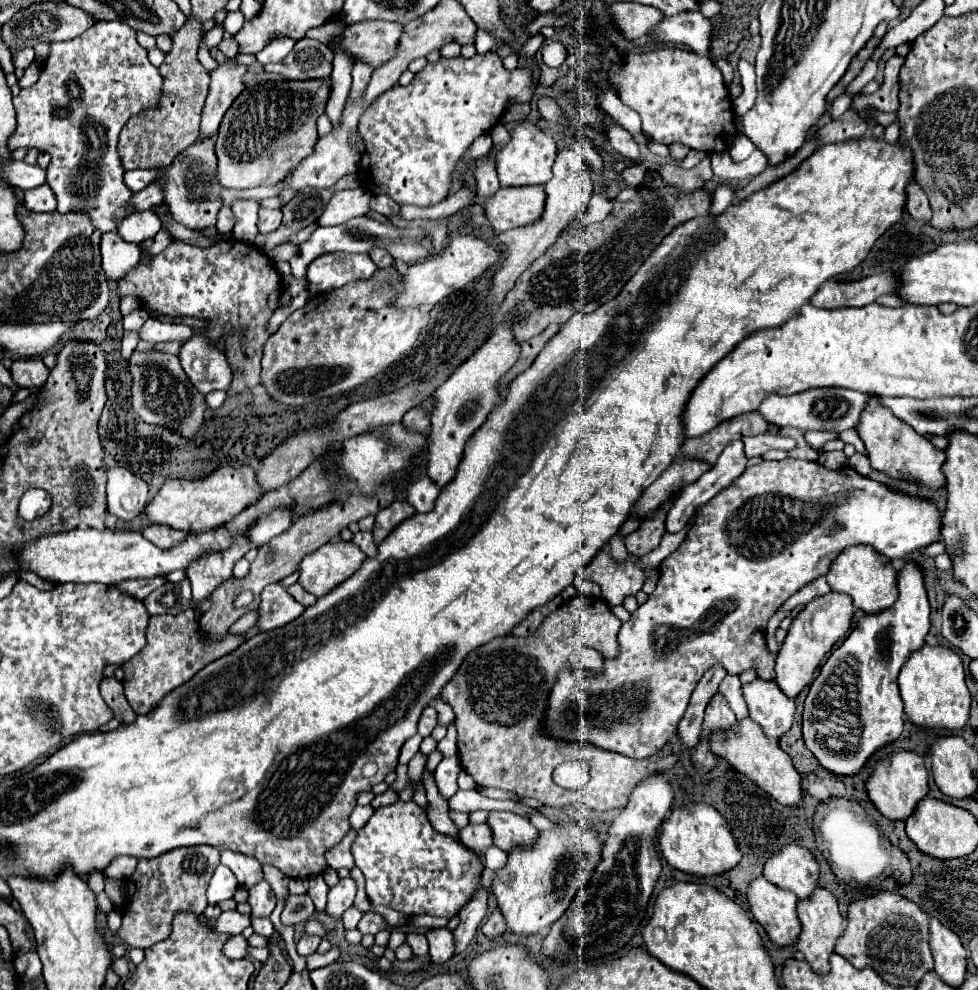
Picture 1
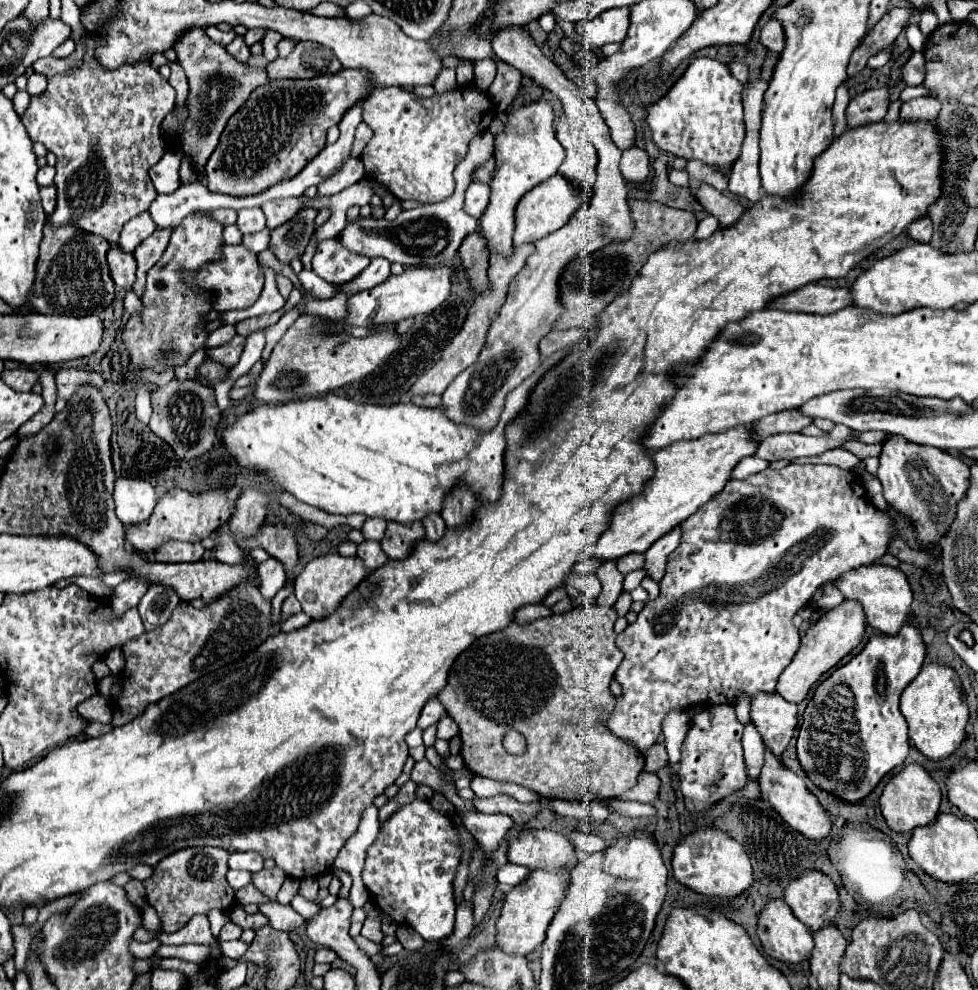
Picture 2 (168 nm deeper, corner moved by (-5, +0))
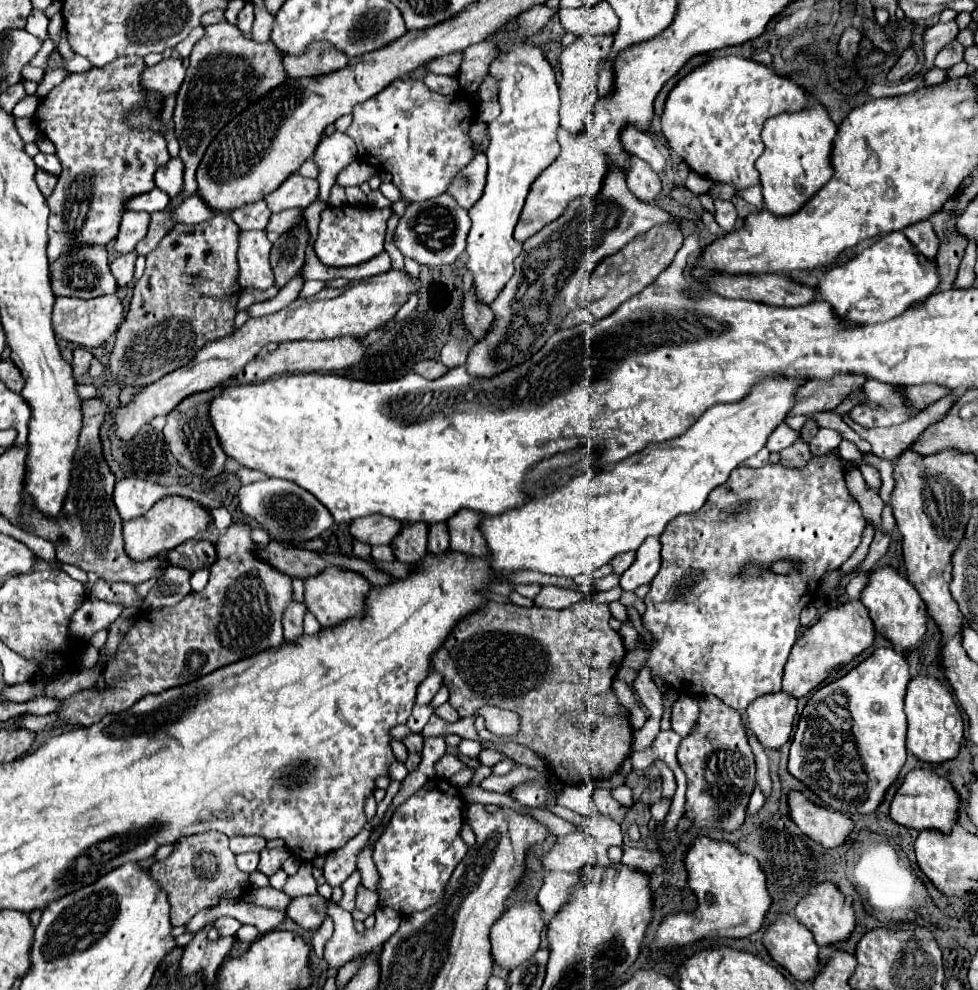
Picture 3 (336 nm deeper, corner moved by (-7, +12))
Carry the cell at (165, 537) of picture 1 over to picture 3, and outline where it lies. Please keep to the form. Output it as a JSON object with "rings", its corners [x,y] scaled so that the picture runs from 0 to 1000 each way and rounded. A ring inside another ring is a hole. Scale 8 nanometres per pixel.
{"rings":[[[191,545],[171,558],[171,564],[179,572],[203,576],[220,566],[220,552],[212,545]]]}

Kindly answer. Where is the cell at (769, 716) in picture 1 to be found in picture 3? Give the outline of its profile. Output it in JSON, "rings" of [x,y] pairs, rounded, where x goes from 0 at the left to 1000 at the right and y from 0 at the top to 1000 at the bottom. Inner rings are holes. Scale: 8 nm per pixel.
{"rings":[[[782,701],[764,715],[764,733],[782,756],[799,756],[809,745],[813,721],[815,707],[809,701]]]}

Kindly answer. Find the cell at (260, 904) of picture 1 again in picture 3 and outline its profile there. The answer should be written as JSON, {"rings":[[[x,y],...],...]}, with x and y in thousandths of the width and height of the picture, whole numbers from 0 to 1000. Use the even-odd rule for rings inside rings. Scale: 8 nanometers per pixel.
{"rings":[[[289,855],[289,857],[271,857],[267,859],[267,869],[265,869],[265,879],[271,883],[271,885],[279,885],[283,879],[287,879],[289,871],[296,867],[296,859]]]}

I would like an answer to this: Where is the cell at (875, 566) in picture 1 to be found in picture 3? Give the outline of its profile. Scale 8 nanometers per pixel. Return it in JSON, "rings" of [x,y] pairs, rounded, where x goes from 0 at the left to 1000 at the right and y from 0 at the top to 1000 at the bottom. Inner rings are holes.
{"rings":[[[901,570],[899,574],[895,574],[889,580],[887,592],[880,598],[880,608],[889,614],[895,636],[899,640],[907,642],[915,655],[929,659],[942,651],[946,636],[948,636],[948,632],[946,632],[946,608],[942,606],[936,592],[927,584],[923,584],[913,572]]]}

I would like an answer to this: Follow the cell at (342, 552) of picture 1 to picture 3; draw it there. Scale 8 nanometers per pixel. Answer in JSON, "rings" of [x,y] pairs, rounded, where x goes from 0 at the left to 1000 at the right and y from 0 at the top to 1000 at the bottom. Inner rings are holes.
{"rings":[[[336,572],[334,576],[322,580],[322,584],[312,584],[312,612],[316,618],[320,618],[328,632],[345,632],[355,624],[369,620],[377,594],[379,590],[369,580],[363,580],[361,576],[347,576],[347,572]]]}

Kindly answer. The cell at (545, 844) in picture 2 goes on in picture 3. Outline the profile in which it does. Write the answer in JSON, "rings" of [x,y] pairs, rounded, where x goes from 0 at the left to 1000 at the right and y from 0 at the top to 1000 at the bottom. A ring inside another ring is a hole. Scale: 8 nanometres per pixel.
{"rings":[[[600,840],[580,842],[578,855],[565,853],[565,857],[553,865],[553,871],[559,879],[576,879],[592,883],[598,875],[608,871],[606,846]]]}

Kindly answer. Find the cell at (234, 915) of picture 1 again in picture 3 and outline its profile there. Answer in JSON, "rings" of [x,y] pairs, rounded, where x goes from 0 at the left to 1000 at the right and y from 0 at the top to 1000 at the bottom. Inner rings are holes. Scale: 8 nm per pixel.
{"rings":[[[226,925],[220,929],[220,937],[224,939],[226,945],[240,945],[240,941],[246,937],[246,931],[236,925]]]}

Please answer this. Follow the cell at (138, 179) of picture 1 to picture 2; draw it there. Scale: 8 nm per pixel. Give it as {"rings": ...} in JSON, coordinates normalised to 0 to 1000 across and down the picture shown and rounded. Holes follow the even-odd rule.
{"rings":[[[175,149],[161,164],[161,168],[156,168],[156,172],[152,174],[161,196],[175,196],[177,192],[181,192],[185,188],[185,182],[183,182],[185,158],[187,158],[185,149]]]}

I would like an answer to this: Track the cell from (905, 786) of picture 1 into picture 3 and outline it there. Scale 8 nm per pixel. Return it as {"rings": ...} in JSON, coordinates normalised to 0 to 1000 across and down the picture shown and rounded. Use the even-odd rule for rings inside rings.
{"rings":[[[936,776],[925,784],[923,792],[917,796],[909,822],[917,832],[927,836],[936,836],[936,838],[954,836],[954,838],[970,840],[972,832],[979,828],[979,818],[981,818],[981,806],[972,790],[962,786],[954,778]]]}

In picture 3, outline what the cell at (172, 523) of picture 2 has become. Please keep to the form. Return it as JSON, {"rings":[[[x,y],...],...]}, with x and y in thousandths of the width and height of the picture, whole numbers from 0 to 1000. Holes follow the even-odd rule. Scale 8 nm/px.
{"rings":[[[169,501],[150,519],[146,519],[146,523],[126,527],[128,558],[136,566],[150,566],[158,560],[167,560],[183,552],[189,545],[201,543],[206,537],[212,535],[214,527],[216,527],[216,519],[214,519],[214,513],[210,513],[208,509],[189,501]]]}

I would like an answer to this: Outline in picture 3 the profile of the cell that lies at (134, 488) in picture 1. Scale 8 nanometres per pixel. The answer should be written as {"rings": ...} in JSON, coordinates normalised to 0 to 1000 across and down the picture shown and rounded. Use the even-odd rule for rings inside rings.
{"rings":[[[132,481],[118,489],[116,507],[122,515],[122,521],[126,525],[134,525],[146,521],[163,503],[171,499],[175,499],[173,491],[165,491],[154,485]]]}

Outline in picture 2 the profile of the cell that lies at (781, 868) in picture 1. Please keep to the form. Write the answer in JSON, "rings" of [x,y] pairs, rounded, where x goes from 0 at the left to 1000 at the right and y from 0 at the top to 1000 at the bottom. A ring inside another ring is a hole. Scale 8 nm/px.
{"rings":[[[825,879],[819,887],[811,889],[803,899],[803,911],[829,943],[852,933],[860,917],[856,895],[835,879]]]}

